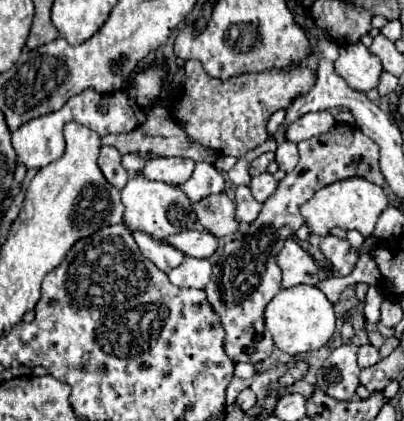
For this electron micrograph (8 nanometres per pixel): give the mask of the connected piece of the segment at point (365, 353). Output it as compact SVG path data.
M366 344L366 346L360 346L360 348L358 348L358 366L360 366L360 368L374 366L378 360L380 360L378 350L376 350L372 344Z

